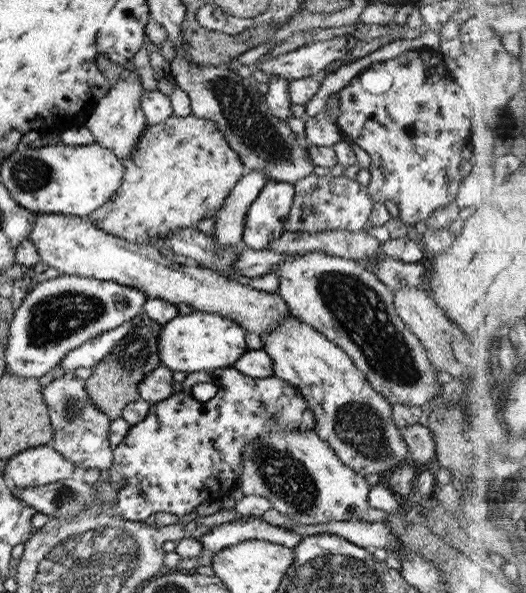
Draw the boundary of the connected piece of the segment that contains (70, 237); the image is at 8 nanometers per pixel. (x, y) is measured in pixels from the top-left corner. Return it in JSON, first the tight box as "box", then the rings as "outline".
{"box":[28,214,293,350],"outline":[[[33,214],[33,229],[29,232],[28,238],[35,244],[40,262],[55,268],[60,274],[78,275],[97,279],[106,279],[131,286],[141,290],[147,298],[161,298],[172,304],[187,304],[192,309],[202,312],[219,314],[224,318],[229,318],[237,322],[245,331],[248,340],[246,346],[252,350],[262,350],[261,336],[273,331],[284,317],[293,317],[285,302],[274,292],[259,291],[250,287],[247,283],[228,278],[221,273],[211,271],[204,267],[198,267],[193,263],[181,265],[174,263],[158,252],[158,247],[153,244],[134,244],[127,240],[122,240],[113,234],[106,234],[98,230],[94,225],[90,225],[86,218],[72,217],[52,214]]]}

